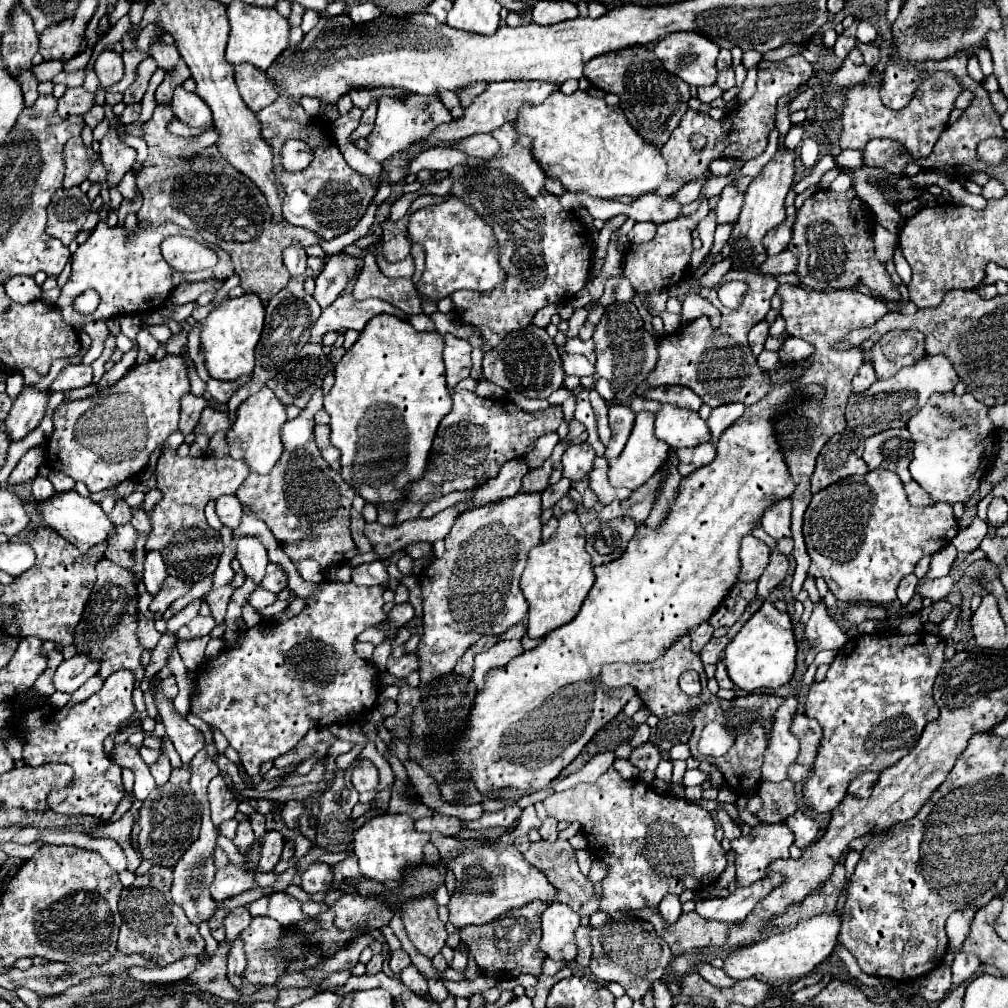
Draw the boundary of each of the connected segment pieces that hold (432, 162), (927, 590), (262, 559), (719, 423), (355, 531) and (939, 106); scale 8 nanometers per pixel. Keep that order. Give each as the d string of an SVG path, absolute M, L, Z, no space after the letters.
M436 147L436 149L428 149L424 151L416 161L410 163L408 173L418 173L422 169L430 169L430 171L444 171L444 169L452 169L454 165L462 165L466 163L468 157L456 149L446 149L446 147Z
M946 575L946 577L940 577L940 579L932 579L932 581L926 581L922 585L916 587L916 593L920 597L930 597L932 601L940 601L948 595L948 591L952 589L952 577Z
M242 537L238 541L238 553L236 559L240 561L246 577L250 577L256 587L260 587L260 581L264 579L264 569L268 565L268 553L258 537Z
M728 403L728 405L722 405L722 407L716 407L712 409L712 415L710 419L706 421L710 433L712 433L712 443L716 443L722 435L722 431L732 425L736 419L740 419L744 415L744 405L740 403Z
M350 509L350 531L352 531L354 543L356 543L356 547L358 547L360 553L372 551L372 547L370 547L366 535L364 535L364 525L366 525L366 521L364 521L362 513L358 513L356 509Z
M936 71L936 73L920 73L920 87L914 91L912 101L900 109L888 109L882 105L880 101L880 73L872 73L870 81L852 85L846 89L846 101L842 107L842 115L840 115L840 147L842 149L864 149L866 143L874 137L888 137L894 141L900 141L906 145L906 149L914 155L914 157L928 157L928 153L932 153L932 147L936 143L936 139L940 137L940 133L946 129L950 113L954 109L954 101L958 99L958 95L962 93L962 85L956 81L956 77L952 77L952 73L948 71Z

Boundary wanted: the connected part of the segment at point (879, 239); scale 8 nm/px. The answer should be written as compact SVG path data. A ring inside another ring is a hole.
M876 225L874 227L874 241L876 241L876 255L882 259L882 263L892 261L892 253L896 247L896 235L892 235L890 231L886 231L884 227Z

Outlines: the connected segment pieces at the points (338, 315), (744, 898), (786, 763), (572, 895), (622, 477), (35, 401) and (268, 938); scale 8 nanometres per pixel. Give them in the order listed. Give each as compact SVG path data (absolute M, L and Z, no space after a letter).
M342 293L330 307L322 311L320 319L314 323L310 333L310 343L320 343L326 331L338 331L342 327L362 331L364 325L374 315L380 315L380 313L390 313L400 319L406 319L406 315L388 301L382 301L382 299L356 301L352 293Z
M770 873L768 877L748 887L738 887L728 897L700 901L696 905L696 913L706 919L716 919L716 921L744 921L744 917L752 913L756 903L762 901L772 889L780 887L782 883L784 883L784 877L780 873Z
M790 695L780 709L774 713L774 727L768 737L768 749L762 765L762 777L764 781L780 783L786 779L786 769L794 763L798 755L798 739L790 733L792 715L796 713L798 701L794 695Z
M542 839L534 841L532 847L524 853L524 857L528 859L530 865L540 869L548 877L548 883L556 889L556 897L550 903L566 903L580 917L588 917L588 915L600 911L600 907L598 907L600 897L594 897L592 881L580 873L578 861L576 861L576 849L572 849L572 845L568 841L554 841L554 843L546 843Z
M638 413L636 421L634 421L634 429L632 435L624 447L624 451L620 453L620 457L616 457L616 461L608 463L608 479L614 487L626 487L630 491L638 489L640 485L644 485L664 463L664 457L668 457L668 449L670 445L660 441L654 435L654 413Z
M34 387L24 389L18 399L14 401L8 417L4 419L6 425L6 433L10 437L10 441L20 441L24 439L34 427L38 427L38 423L44 417L46 411L46 395L48 393L40 393Z
M254 917L240 937L244 939L248 959L244 981L252 985L274 985L276 977L286 971L286 963L276 957L278 941L284 937L282 925L270 917Z

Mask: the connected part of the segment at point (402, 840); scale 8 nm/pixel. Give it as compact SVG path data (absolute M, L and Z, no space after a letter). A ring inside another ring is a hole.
M376 815L368 819L354 835L354 855L358 857L360 871L368 879L376 879L380 883L402 881L404 865L418 863L424 859L424 845L430 841L428 833L418 833L414 829L414 821L408 815Z

